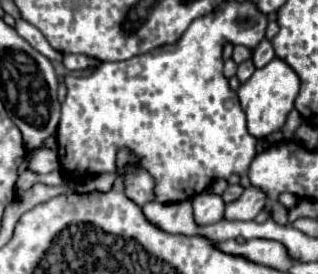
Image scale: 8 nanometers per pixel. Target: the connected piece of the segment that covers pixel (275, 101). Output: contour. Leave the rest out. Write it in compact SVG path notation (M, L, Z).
M273 58L265 68L255 70L255 74L237 90L241 108L247 116L247 132L261 140L281 130L281 126L287 120L287 114L293 110L293 102L297 94L299 94L299 76L283 60Z

